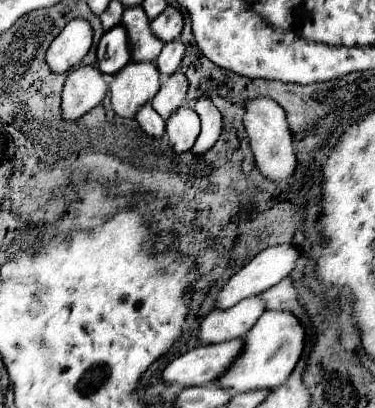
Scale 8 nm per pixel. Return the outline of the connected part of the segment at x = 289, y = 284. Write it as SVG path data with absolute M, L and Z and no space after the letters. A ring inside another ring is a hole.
M289 276L285 280L281 280L277 286L271 286L271 290L265 290L261 294L261 298L263 298L267 310L275 310L275 308L293 310L293 312L297 312L299 318L309 318L299 302L299 294L293 286L293 278L289 278Z

